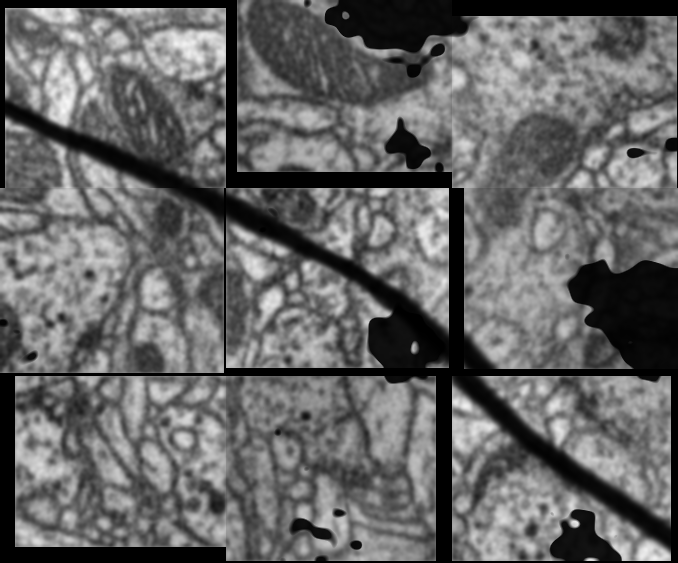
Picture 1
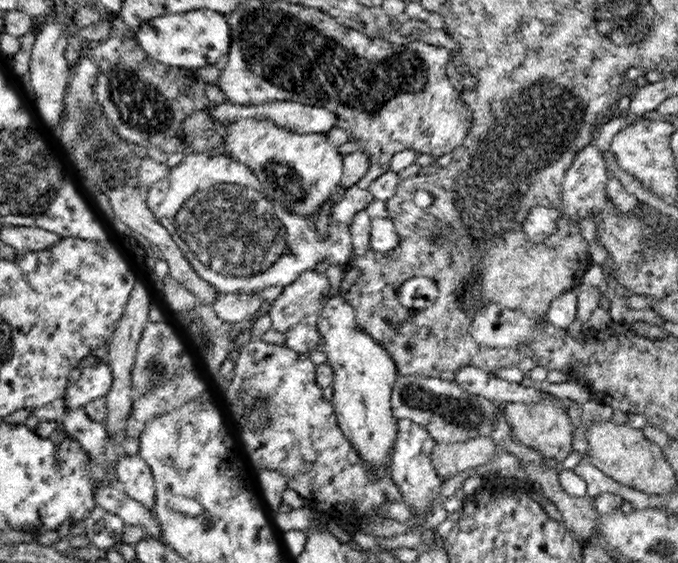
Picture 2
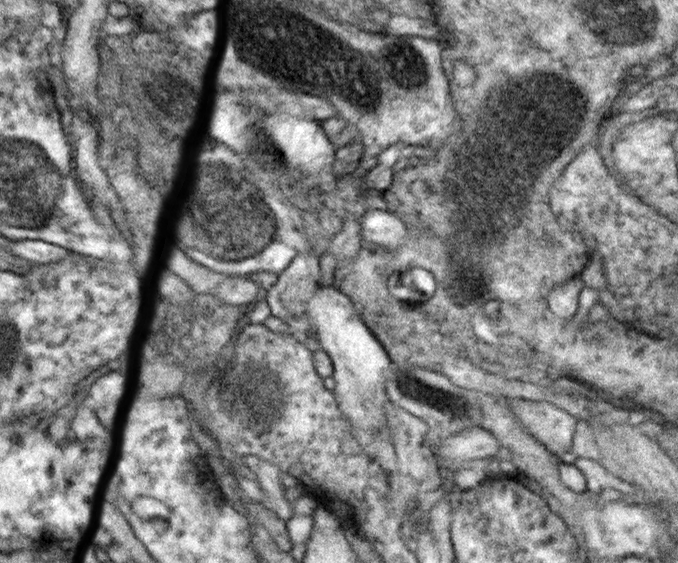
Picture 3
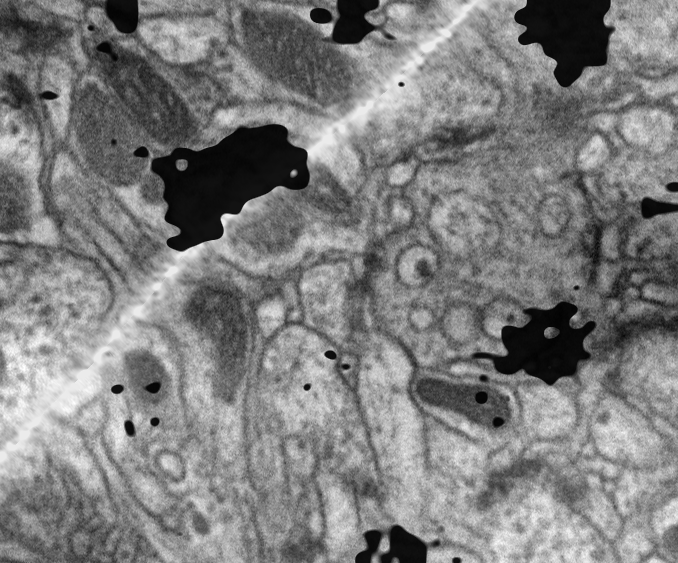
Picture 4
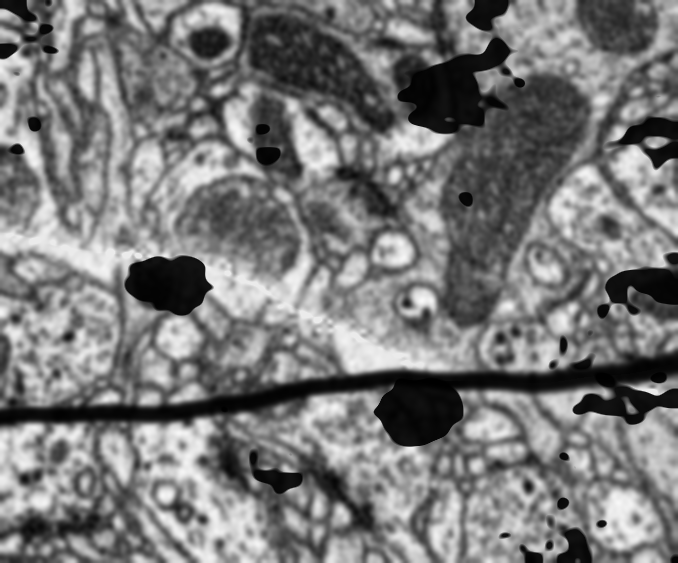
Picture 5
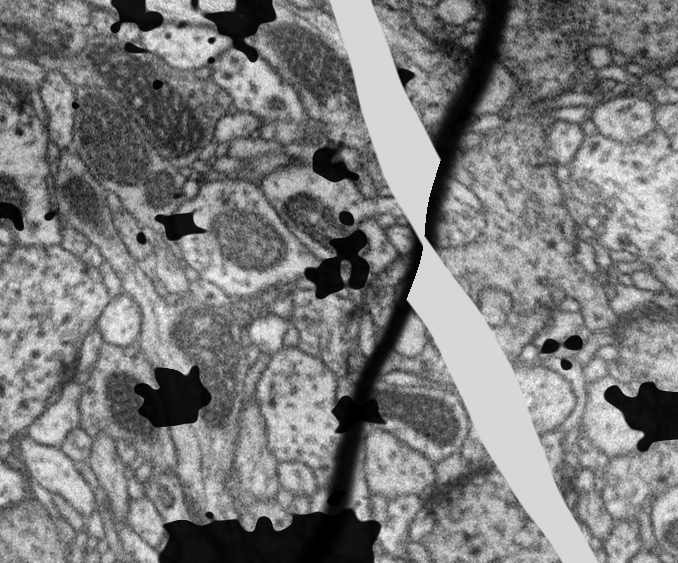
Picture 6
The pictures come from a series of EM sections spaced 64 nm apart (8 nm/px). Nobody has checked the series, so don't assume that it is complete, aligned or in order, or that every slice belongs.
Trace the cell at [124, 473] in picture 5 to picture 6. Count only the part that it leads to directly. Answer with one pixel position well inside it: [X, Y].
[143, 518]

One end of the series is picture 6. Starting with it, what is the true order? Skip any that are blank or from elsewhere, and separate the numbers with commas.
6, 4, 1, 2, 3, 5

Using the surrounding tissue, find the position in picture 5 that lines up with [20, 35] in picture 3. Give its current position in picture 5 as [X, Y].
[3, 37]

